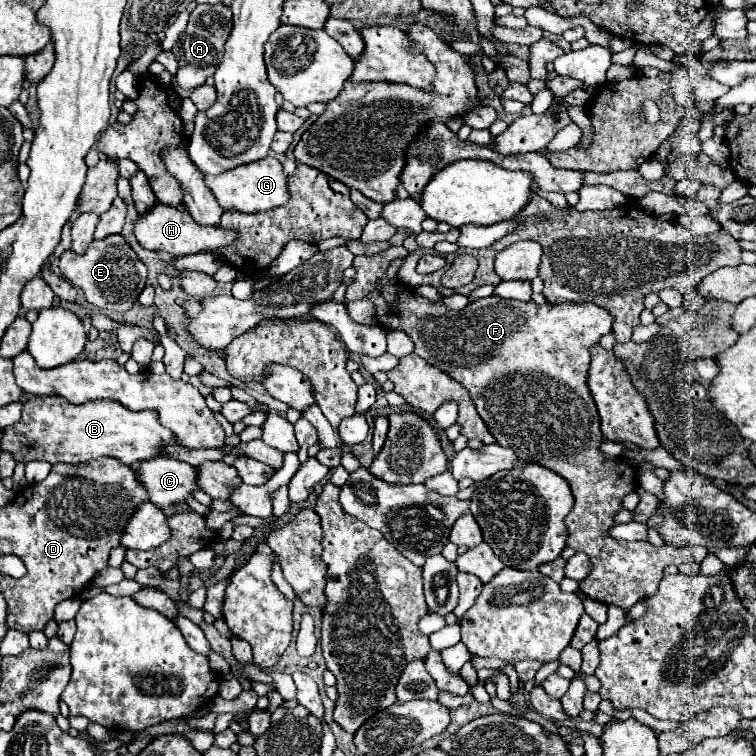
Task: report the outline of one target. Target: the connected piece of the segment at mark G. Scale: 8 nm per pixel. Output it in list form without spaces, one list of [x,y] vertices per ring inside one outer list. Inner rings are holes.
[[[266,157],[256,163],[236,167],[232,171],[226,171],[224,175],[216,175],[216,177],[206,175],[206,185],[214,193],[220,207],[226,211],[236,209],[242,213],[260,213],[260,211],[268,211],[274,207],[282,207],[284,203],[290,201],[288,175],[284,173],[282,163],[274,157]]]

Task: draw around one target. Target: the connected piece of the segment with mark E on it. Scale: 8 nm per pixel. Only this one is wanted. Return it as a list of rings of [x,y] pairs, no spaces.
[[[108,235],[106,239],[92,241],[86,253],[78,255],[74,251],[64,251],[60,255],[60,271],[72,281],[76,287],[84,291],[84,297],[100,309],[110,309],[116,313],[124,313],[138,301],[140,291],[146,287],[146,265],[138,259],[132,247],[124,241],[122,235]]]

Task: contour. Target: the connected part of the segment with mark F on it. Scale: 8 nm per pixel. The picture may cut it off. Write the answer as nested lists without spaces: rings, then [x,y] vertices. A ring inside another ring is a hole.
[[[404,246],[390,247],[375,255],[362,255],[354,259],[356,277],[354,283],[346,289],[346,301],[356,299],[372,299],[376,307],[376,315],[380,325],[388,329],[404,329],[410,337],[414,337],[416,353],[422,355],[430,365],[446,371],[456,381],[460,381],[468,391],[476,409],[490,433],[500,445],[510,447],[520,461],[538,463],[550,467],[560,477],[570,483],[574,493],[574,509],[566,517],[568,525],[568,547],[574,551],[582,551],[592,559],[592,573],[580,581],[582,593],[590,599],[596,599],[606,605],[616,605],[624,613],[632,609],[640,599],[656,593],[658,583],[664,577],[664,567],[692,563],[692,547],[674,547],[662,545],[656,547],[652,543],[640,541],[620,541],[610,537],[610,529],[616,525],[614,515],[622,509],[622,499],[636,489],[636,469],[630,459],[622,461],[622,457],[606,457],[600,451],[602,431],[600,431],[600,415],[596,411],[596,403],[592,401],[588,389],[588,369],[590,369],[590,349],[598,343],[600,337],[612,331],[614,317],[594,303],[562,303],[562,305],[536,305],[534,301],[518,301],[518,299],[500,299],[498,295],[488,297],[488,303],[470,303],[464,311],[450,311],[446,307],[432,305],[428,299],[412,295],[412,291],[400,281],[386,281],[384,271],[396,258],[407,256]],[[500,385],[500,401],[490,401],[488,393]]]

